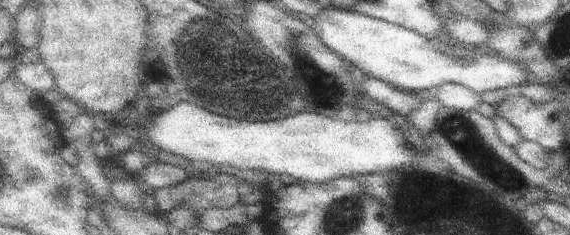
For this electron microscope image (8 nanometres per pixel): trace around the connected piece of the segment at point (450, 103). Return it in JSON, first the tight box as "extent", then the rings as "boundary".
{"extent":[433,81,483,111],"boundary":[[[445,81],[433,93],[440,105],[457,111],[477,109],[483,102],[479,93],[461,83],[453,83],[453,81]]]}

